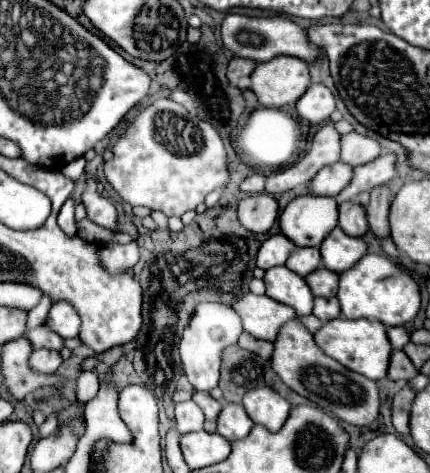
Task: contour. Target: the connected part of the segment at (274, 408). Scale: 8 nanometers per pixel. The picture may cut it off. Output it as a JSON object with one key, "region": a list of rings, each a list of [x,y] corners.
{"region":[[[272,387],[248,391],[248,395],[244,395],[244,407],[248,417],[254,423],[264,425],[268,431],[280,431],[292,409],[292,405]]]}

